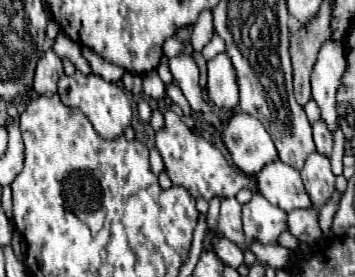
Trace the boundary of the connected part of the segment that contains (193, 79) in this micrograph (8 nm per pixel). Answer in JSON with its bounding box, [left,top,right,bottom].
[169,54,223,132]

